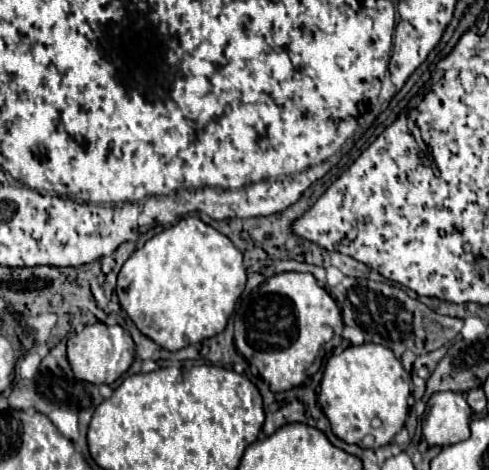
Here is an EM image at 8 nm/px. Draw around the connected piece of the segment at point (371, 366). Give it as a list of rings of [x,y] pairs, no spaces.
[[[375,343],[351,345],[341,355],[333,355],[323,373],[319,405],[327,415],[333,433],[364,449],[389,445],[405,425],[411,395],[411,375],[391,349]]]

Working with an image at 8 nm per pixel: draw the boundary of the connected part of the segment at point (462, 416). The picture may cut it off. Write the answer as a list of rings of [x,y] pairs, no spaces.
[[[441,391],[431,395],[423,417],[423,437],[429,445],[453,445],[469,435],[471,407],[463,393]]]

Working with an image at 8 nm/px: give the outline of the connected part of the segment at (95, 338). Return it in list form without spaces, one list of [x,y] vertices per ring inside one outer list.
[[[97,321],[93,325],[87,325],[81,333],[73,335],[67,341],[67,359],[71,363],[75,377],[89,381],[93,385],[115,383],[131,367],[133,357],[135,357],[135,343],[133,343],[131,335],[119,325],[109,327],[101,321]]]

